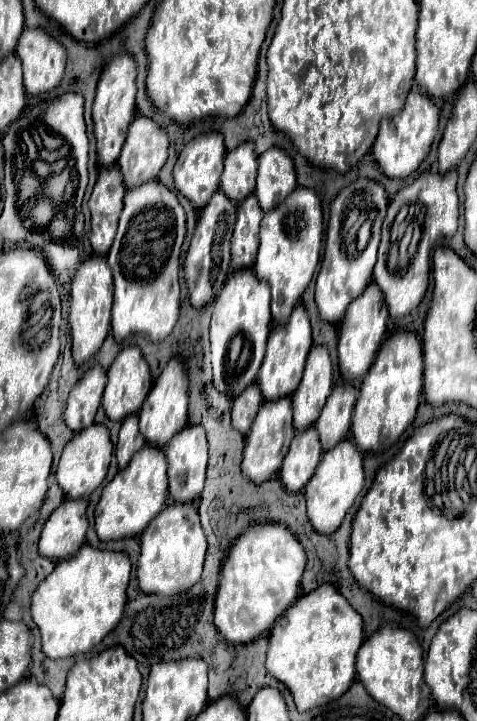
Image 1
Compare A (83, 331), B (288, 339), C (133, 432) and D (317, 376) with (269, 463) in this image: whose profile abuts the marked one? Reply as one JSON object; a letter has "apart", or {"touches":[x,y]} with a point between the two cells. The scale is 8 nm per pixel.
{"A":"apart","B":{"touches":[277,399]},"C":"apart","D":{"touches":[291,413]}}

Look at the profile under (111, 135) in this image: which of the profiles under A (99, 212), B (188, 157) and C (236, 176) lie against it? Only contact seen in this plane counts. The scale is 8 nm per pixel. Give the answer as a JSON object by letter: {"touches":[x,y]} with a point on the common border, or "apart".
{"A":{"touches":[108,167]},"B":"apart","C":"apart"}

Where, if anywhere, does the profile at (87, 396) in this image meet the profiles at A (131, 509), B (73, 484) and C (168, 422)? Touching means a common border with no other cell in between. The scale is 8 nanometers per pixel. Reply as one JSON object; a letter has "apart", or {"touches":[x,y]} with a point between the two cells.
{"A":"apart","B":{"touches":[85,427]},"C":"apart"}

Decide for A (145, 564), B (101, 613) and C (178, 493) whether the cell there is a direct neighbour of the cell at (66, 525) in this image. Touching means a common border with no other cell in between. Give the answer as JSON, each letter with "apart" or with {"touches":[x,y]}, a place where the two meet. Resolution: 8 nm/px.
{"A":"apart","B":{"touches":[72,556]},"C":"apart"}

